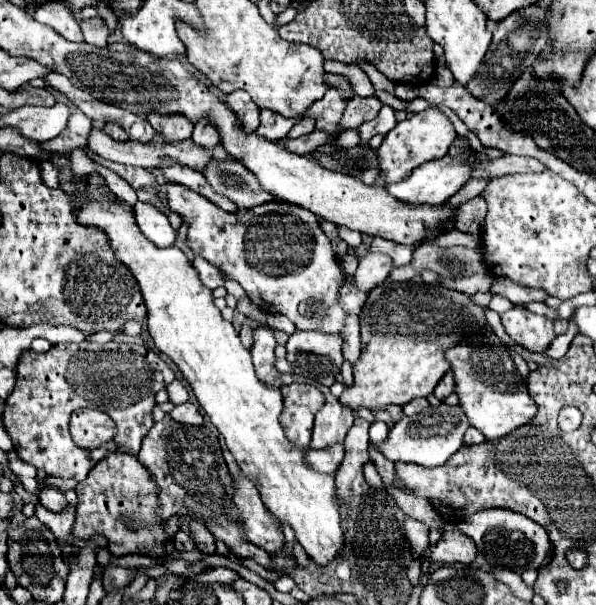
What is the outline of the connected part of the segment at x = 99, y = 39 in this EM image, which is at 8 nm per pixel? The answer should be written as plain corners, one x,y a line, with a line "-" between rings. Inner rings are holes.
97,17
89,19
89,21
83,21
81,29
83,29
83,37
89,45
95,45
95,47
105,47
107,45
109,31

